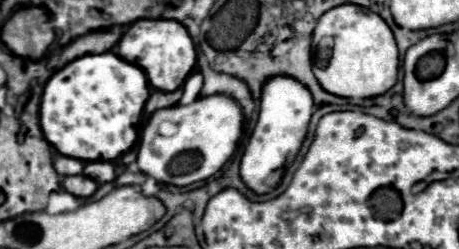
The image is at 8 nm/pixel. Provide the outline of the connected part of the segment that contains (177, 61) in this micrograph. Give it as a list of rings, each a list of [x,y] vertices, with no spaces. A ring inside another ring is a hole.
[[[137,20],[129,26],[119,42],[119,56],[145,70],[149,82],[157,90],[177,90],[195,66],[193,40],[187,28],[177,20]]]

